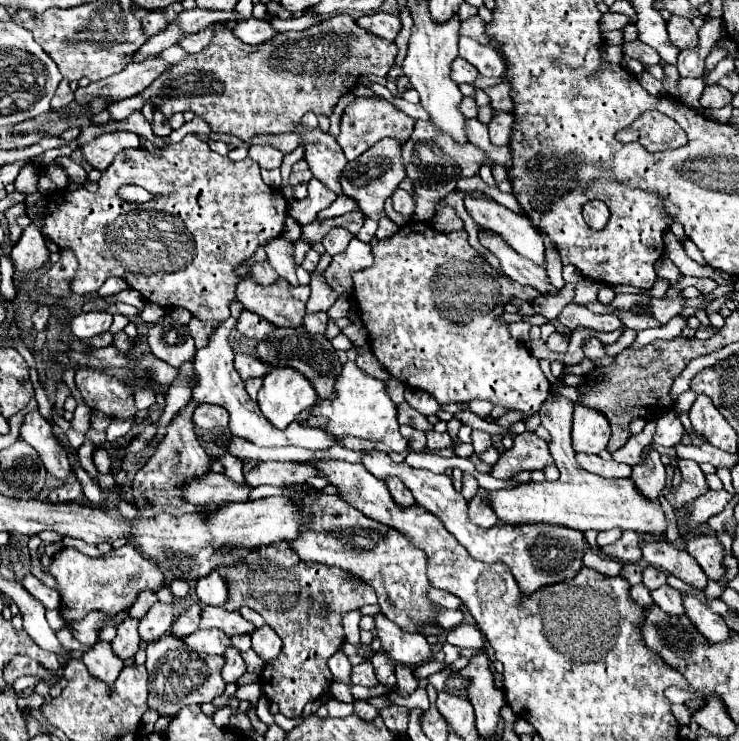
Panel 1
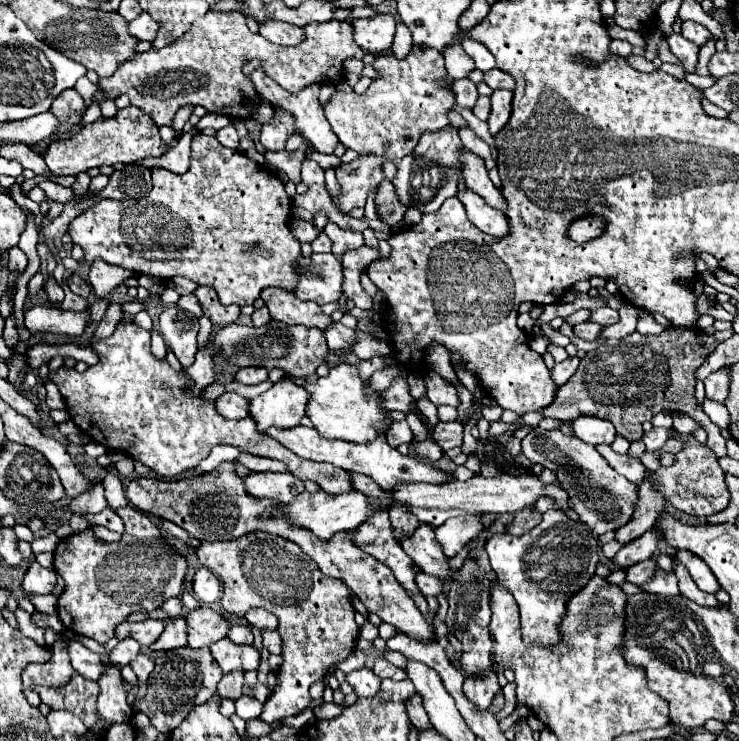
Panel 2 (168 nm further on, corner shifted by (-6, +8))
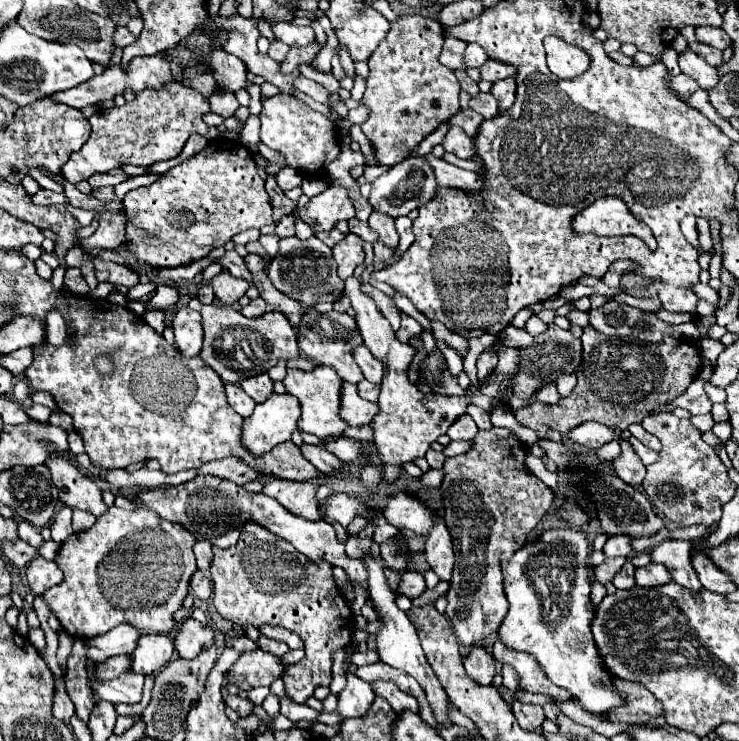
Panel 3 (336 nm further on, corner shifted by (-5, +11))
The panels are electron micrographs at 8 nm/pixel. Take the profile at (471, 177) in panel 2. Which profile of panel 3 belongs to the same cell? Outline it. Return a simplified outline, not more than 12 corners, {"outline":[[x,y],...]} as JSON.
{"outline":[[459,126],[449,128],[441,146],[459,158],[473,158],[471,138]]}

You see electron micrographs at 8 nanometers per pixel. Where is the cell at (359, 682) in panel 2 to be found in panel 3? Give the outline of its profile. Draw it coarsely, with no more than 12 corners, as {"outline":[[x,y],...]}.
{"outline":[[347,672],[339,694],[341,720],[363,716],[375,700],[371,684]]}

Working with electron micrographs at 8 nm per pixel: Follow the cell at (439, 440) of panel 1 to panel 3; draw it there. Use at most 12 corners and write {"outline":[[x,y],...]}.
{"outline":[[461,416],[447,430],[451,440],[471,440],[479,432],[471,416]]}

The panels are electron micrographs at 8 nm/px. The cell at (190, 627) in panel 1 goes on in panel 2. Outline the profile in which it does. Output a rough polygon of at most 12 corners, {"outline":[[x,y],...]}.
{"outline":[[186,617],[168,619],[150,649],[168,651],[186,645]]}

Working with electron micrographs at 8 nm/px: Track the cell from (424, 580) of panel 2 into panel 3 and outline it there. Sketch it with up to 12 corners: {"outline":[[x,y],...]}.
{"outline":[[405,572],[399,582],[399,594],[414,599],[425,586],[423,574]]}

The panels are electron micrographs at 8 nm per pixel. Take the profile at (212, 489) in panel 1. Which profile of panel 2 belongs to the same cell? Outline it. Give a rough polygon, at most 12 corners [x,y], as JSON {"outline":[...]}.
{"outline":[[248,473],[242,481],[254,499],[288,503],[304,491],[292,473]]}

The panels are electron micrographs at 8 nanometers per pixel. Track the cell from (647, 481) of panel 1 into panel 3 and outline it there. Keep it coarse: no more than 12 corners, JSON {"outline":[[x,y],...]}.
{"outline":[[611,536],[603,546],[605,558],[629,556],[631,538]]}

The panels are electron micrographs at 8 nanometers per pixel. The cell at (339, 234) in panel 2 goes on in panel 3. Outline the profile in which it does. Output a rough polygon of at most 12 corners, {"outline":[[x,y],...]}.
{"outline":[[347,234],[333,248],[341,280],[353,276],[363,264],[363,240]]}

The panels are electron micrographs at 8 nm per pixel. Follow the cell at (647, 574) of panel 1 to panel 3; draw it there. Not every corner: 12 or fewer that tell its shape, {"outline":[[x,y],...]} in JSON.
{"outline":[[625,562],[611,580],[615,588],[623,590],[635,586],[635,566]]}

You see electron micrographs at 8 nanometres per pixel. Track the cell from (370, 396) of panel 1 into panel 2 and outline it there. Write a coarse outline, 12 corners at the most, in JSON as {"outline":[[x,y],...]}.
{"outline":[[340,363],[304,385],[326,439],[370,443],[392,423],[382,395]]}

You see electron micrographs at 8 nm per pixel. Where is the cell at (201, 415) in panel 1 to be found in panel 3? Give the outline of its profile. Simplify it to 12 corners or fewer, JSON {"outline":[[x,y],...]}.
{"outline":[[227,384],[229,406],[243,418],[251,416],[255,402],[239,388]]}

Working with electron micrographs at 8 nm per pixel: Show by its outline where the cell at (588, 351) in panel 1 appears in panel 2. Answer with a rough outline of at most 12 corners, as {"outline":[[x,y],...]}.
{"outline":[[586,321],[574,325],[574,333],[584,341],[594,341],[602,325]]}

